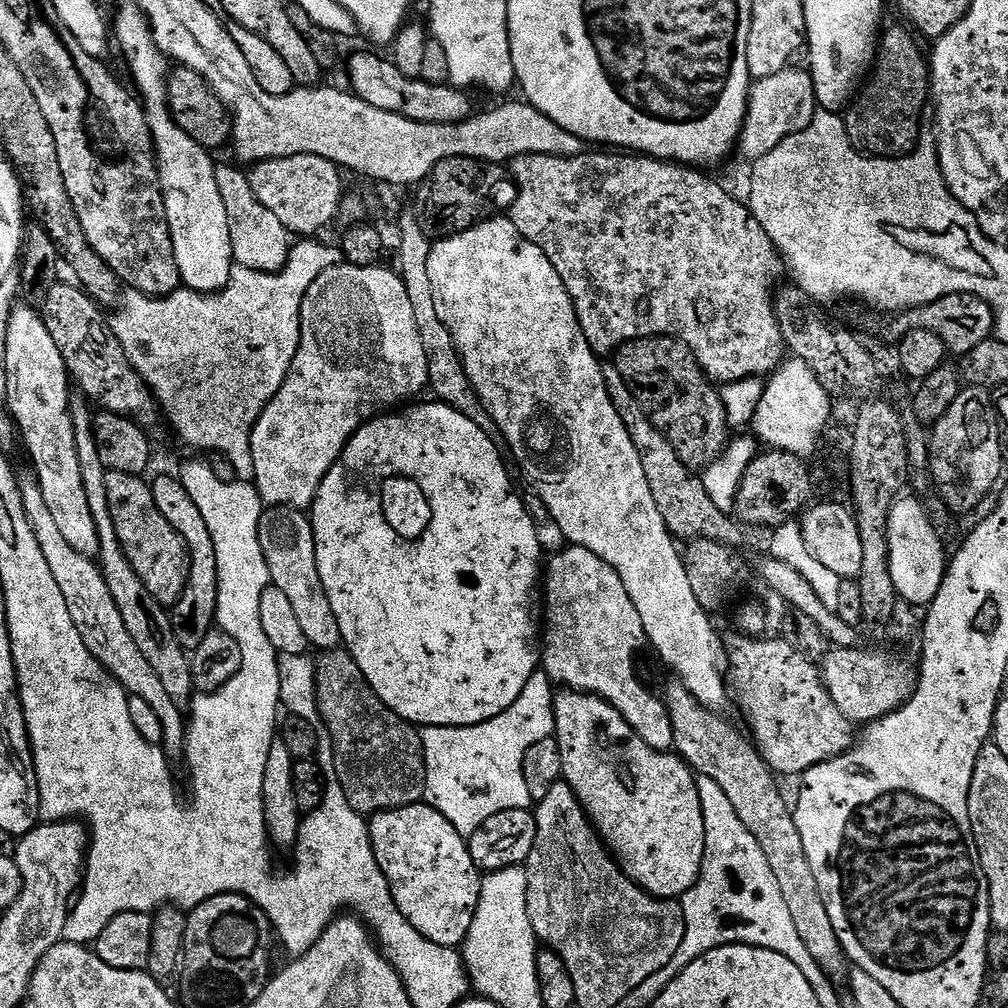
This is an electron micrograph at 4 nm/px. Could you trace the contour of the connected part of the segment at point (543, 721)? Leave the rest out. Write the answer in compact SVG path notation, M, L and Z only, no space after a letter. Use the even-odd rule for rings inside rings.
M537 670L530 682L526 682L526 690L522 690L522 694L518 694L518 698L514 702L514 706L510 706L502 714L498 714L494 718L490 718L481 724L474 726L466 726L465 728L425 728L419 729L420 745L424 751L424 761L426 762L426 786L424 787L424 800L434 810L438 810L438 814L442 814L446 818L446 822L450 822L450 826L454 826L454 830L458 830L458 834L462 837L472 836L479 830L485 822L490 818L494 818L494 814L502 814L502 810L522 810L523 808L531 809L534 801L530 798L530 789L526 787L526 778L522 774L522 762L526 750L530 750L530 746L534 746L534 742L542 742L549 739L555 733L556 719L554 718L554 710L552 709L552 701L554 699L554 686L549 680L548 675L542 670Z

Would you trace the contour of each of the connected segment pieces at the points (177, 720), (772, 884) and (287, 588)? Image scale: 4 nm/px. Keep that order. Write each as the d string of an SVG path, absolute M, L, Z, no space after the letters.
M35 479L19 485L21 502L24 504L25 516L34 532L34 538L38 540L38 546L42 548L42 555L54 574L54 582L62 589L62 598L66 598L66 607L70 609L70 618L74 618L74 626L78 626L78 634L82 634L82 642L86 642L86 650L98 658L100 665L122 685L129 696L137 696L147 702L162 722L162 748L165 753L183 753L186 739L186 716L181 705L170 698L168 691L162 687L158 674L146 662L142 650L130 638L126 630L126 622L122 622L122 614L118 614L118 606L114 606L114 598L110 594L110 586L106 586L106 578L102 578L100 565L91 556L78 554L70 542L58 530L54 523L54 517L46 506L46 498L42 498L42 490Z
M696 776L696 790L700 799L700 810L702 812L702 822L704 823L704 861L700 867L700 876L696 880L696 885L684 893L682 897L682 911L684 914L684 937L682 938L682 946L678 946L678 954L674 954L674 958L670 958L670 962L666 966L662 966L662 970L658 970L658 974L654 974L650 978L646 978L646 982L642 982L636 988L634 1000L644 1006L651 1005L653 1000L657 1000L662 994L662 990L682 971L686 966L690 966L690 962L694 962L694 958L698 958L702 954L706 954L715 948L721 948L727 944L749 944L755 948L769 947L768 940L768 892L770 894L778 893L778 882L774 879L774 872L770 870L770 864L766 862L766 856L762 854L762 848L758 846L758 842L748 830L746 826L742 826L742 820L738 818L738 814L734 814L734 806L730 806L730 800L726 798L726 794L722 794L722 788L716 782L711 781L705 776Z
M269 507L260 518L260 541L266 566L270 570L271 587L286 594L309 645L316 650L341 647L338 620L330 610L330 600L326 598L326 590L318 578L311 519L303 511L294 508Z

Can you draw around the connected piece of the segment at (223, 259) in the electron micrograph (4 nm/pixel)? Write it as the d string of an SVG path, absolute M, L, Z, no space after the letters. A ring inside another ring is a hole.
M135 6L124 8L114 20L114 40L125 48L124 56L128 59L128 68L136 79L136 88L140 91L139 99L146 109L148 129L152 131L152 145L156 148L156 166L160 169L160 193L164 196L166 206L166 222L170 230L170 238L174 246L174 258L180 271L183 287L191 292L219 294L230 282L234 261L230 246L230 222L226 222L226 206L222 203L222 194L218 191L216 178L217 161L212 161L213 153L204 148L186 130L174 122L172 112L168 109L168 74L170 71L169 57L160 51L156 39L152 36L152 28L144 13Z

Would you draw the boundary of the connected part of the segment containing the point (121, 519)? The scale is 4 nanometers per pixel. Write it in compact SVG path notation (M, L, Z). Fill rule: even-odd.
M108 471L106 502L110 504L110 518L114 522L118 542L126 558L130 558L134 574L142 578L142 586L154 594L159 604L176 604L188 581L188 548L174 526L162 518L158 506L154 506L151 483L144 476Z

